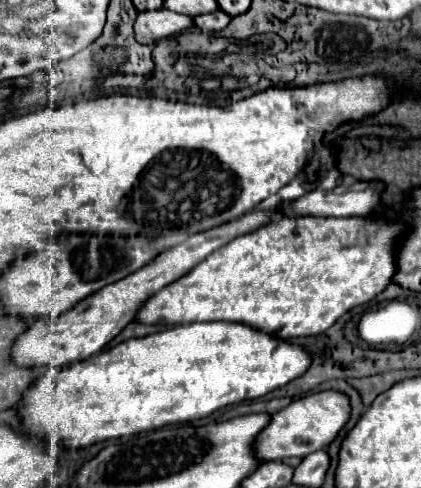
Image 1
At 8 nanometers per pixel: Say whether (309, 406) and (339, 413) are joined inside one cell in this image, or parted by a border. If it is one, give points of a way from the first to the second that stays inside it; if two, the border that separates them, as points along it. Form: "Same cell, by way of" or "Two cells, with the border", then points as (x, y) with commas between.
Same cell, by way of (337, 418)

